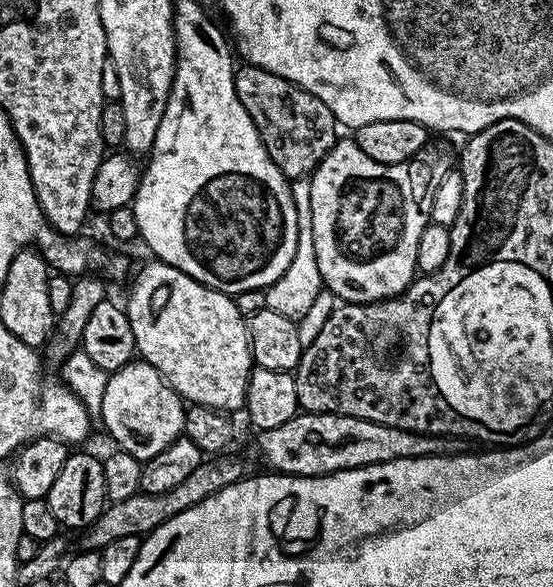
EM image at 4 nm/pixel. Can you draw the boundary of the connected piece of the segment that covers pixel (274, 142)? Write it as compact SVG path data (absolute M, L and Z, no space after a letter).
M240 64L235 70L233 87L237 91L237 99L241 99L241 107L245 107L249 119L253 119L253 127L257 127L257 135L265 151L269 151L269 159L273 159L275 166L288 179L310 178L316 167L325 159L325 155L335 146L337 122L333 111L329 111L329 107L325 107L325 103L321 103L317 95L294 85L289 79L281 79L281 75L273 75L256 65Z

